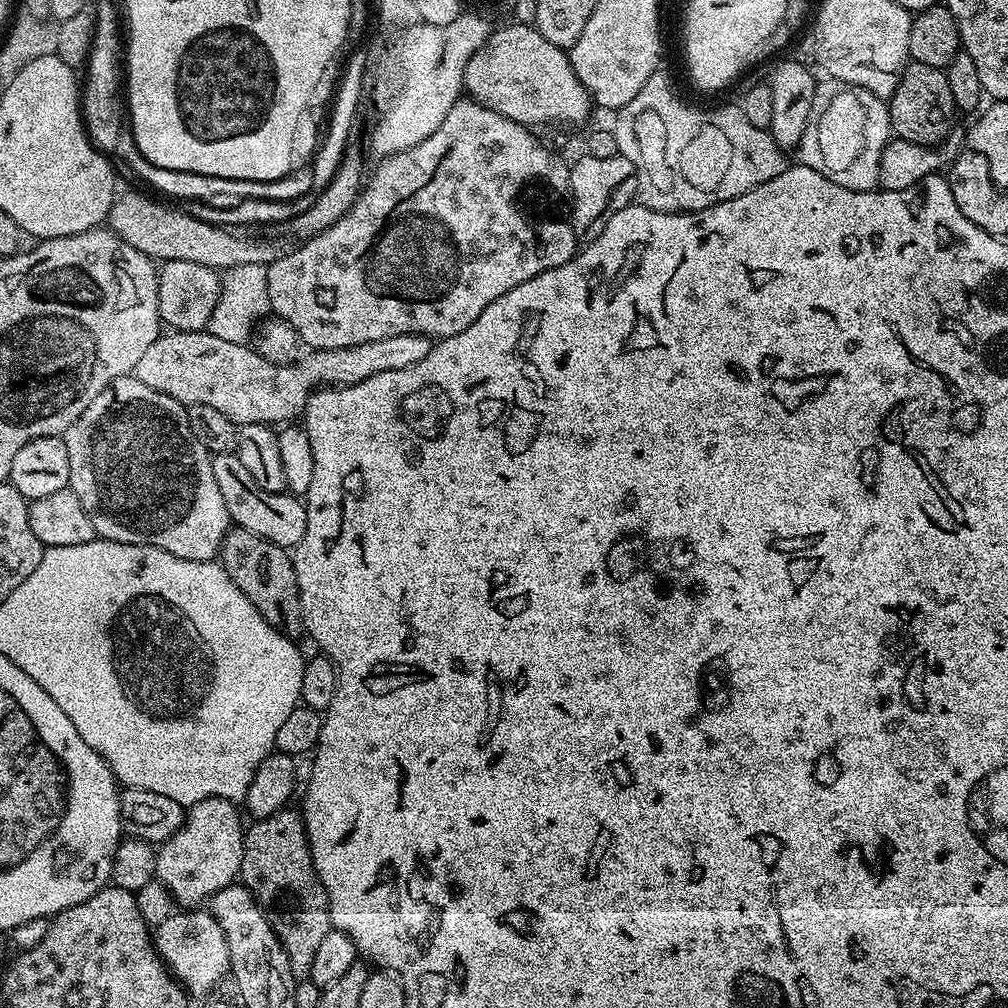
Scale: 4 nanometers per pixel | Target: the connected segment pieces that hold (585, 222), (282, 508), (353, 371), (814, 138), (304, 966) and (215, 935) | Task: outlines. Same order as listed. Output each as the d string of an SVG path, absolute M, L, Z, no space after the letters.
M580 154L576 161L571 161L568 177L570 178L570 219L577 241L586 245L602 230L606 230L606 222L618 214L638 196L638 173L634 170L634 162L630 158L616 155L614 158L594 158Z
M235 452L215 453L212 456L212 469L214 482L218 482L218 491L226 502L229 521L235 527L256 534L285 550L295 549L296 544L302 542L302 534L306 534L306 510L304 500L299 495L262 490L262 486L250 478L246 466L242 466Z
M168 330L150 342L134 374L146 382L146 386L162 394L170 394L170 398L182 405L214 406L214 410L226 414L226 418L233 420L237 426L280 426L295 421L292 419L303 413L313 392L325 386L345 388L386 370L406 370L406 366L422 362L422 358L430 354L432 346L433 341L429 337L411 332L338 350L308 350L295 363L275 364L264 358L255 347L226 342L226 338L218 338L207 330Z
M837 87L837 92L829 100L821 99L818 111L809 120L798 145L799 163L810 166L810 170L818 170L830 182L838 186L846 186L846 190L855 192L871 192L880 182L880 159L884 147L893 135L892 120L888 117L888 105L881 97L870 94L870 90Z
M285 806L280 812L270 814L261 820L252 820L247 825L239 879L246 882L260 907L267 911L270 926L286 950L290 970L295 974L297 981L308 979L314 954L318 950L318 945L322 943L322 938L326 938L326 934L332 928L332 919L328 913L328 895L322 882L316 877L314 862L308 849L308 835L304 832L304 818L299 811L291 812L291 807Z
M176 910L166 922L155 925L154 943L156 952L161 960L168 966L169 972L179 980L180 987L188 993L189 997L204 996L212 992L220 984L223 976L227 977L230 972L230 946L227 945L226 934L222 932L222 926L213 918L208 910Z

